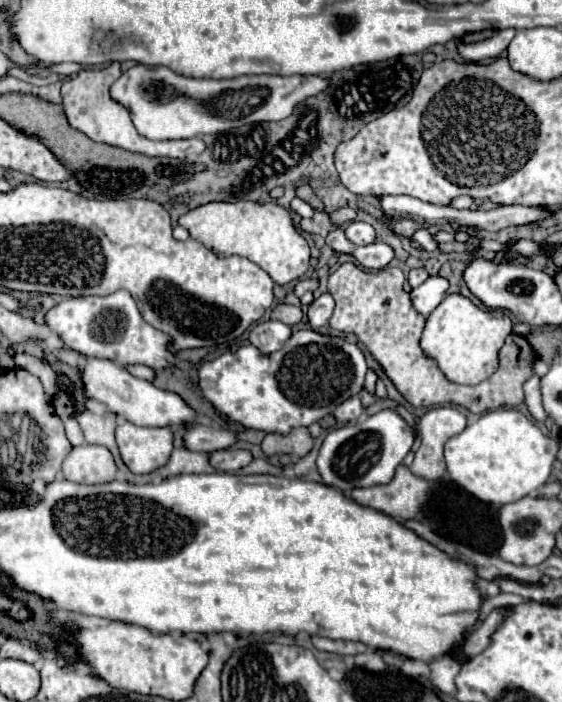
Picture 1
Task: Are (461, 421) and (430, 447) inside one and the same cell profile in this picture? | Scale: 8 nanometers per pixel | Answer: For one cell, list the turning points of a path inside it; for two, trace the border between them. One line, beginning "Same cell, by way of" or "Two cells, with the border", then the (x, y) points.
Same cell, by way of (441, 430)

